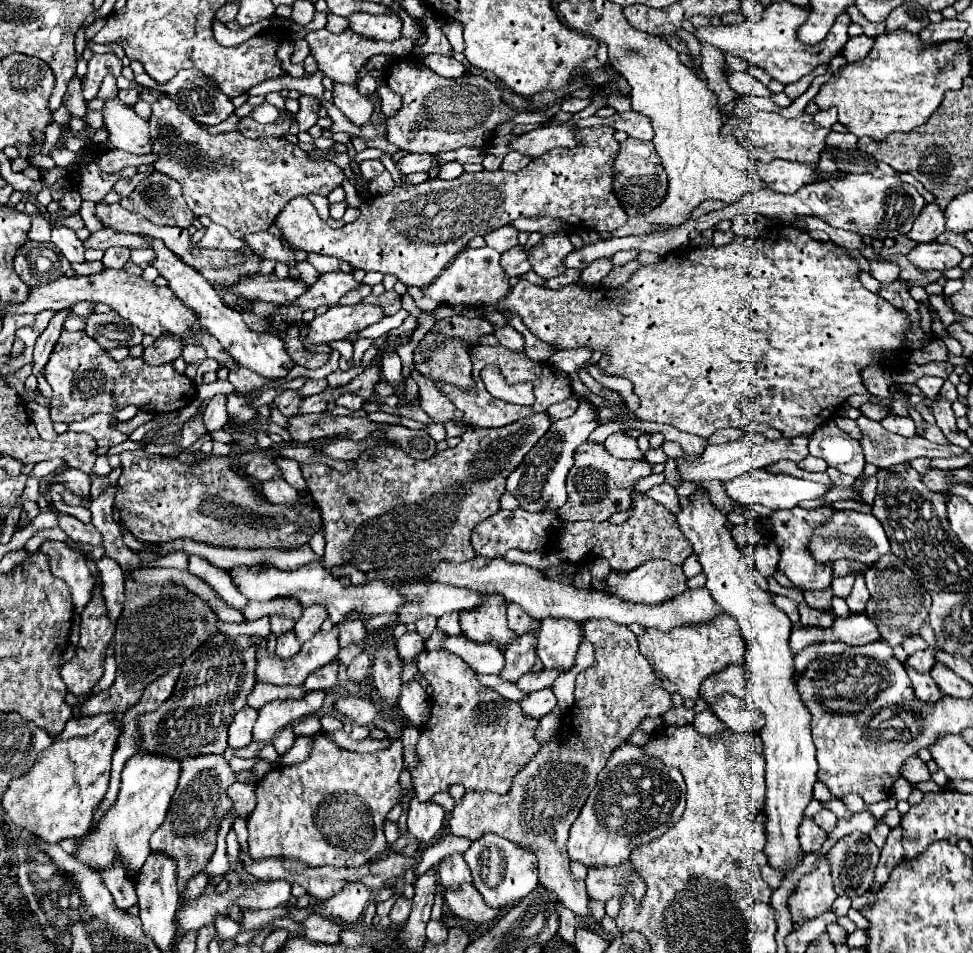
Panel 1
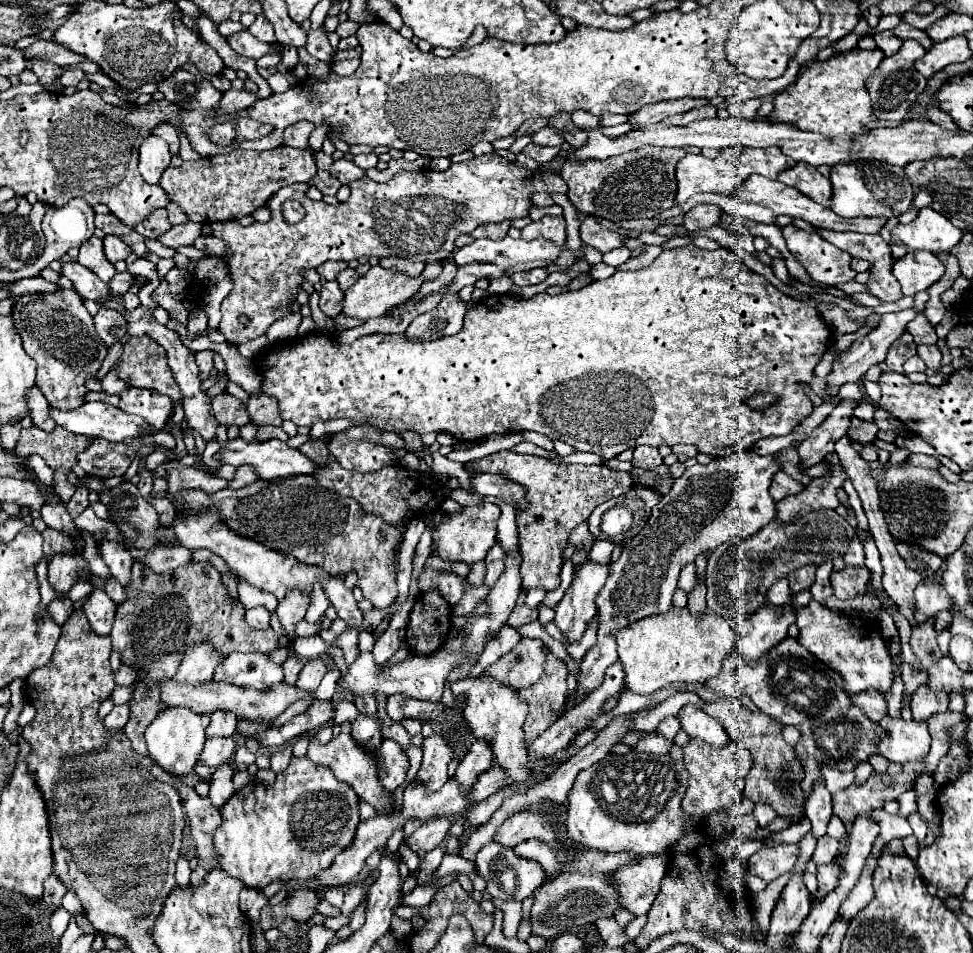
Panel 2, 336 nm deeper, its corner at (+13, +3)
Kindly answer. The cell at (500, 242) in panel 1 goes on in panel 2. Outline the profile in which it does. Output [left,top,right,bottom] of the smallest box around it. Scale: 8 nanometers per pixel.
[471,222,511,240]

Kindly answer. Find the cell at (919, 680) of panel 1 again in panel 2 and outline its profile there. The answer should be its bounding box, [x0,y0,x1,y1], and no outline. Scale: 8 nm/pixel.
[851,688,887,722]

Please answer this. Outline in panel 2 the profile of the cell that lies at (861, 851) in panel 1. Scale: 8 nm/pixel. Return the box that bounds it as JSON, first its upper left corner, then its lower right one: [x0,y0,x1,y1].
[811,836,839,866]

